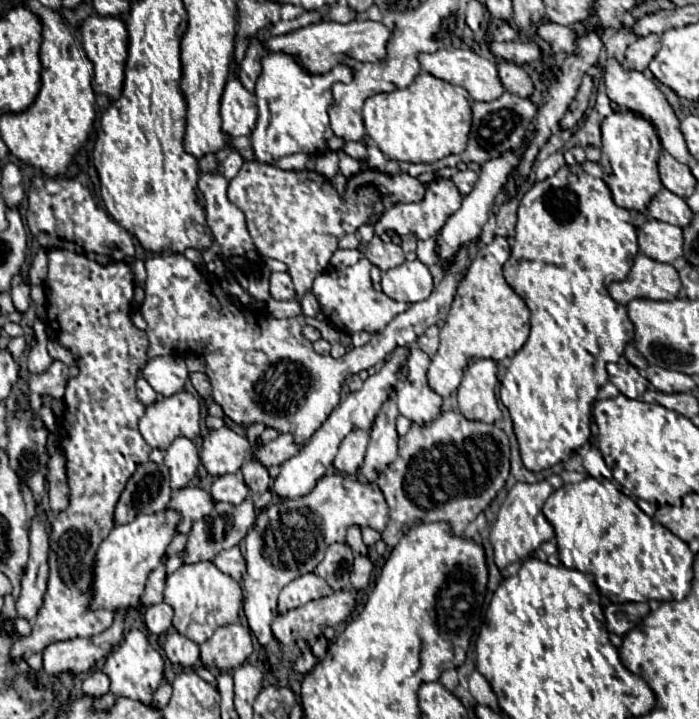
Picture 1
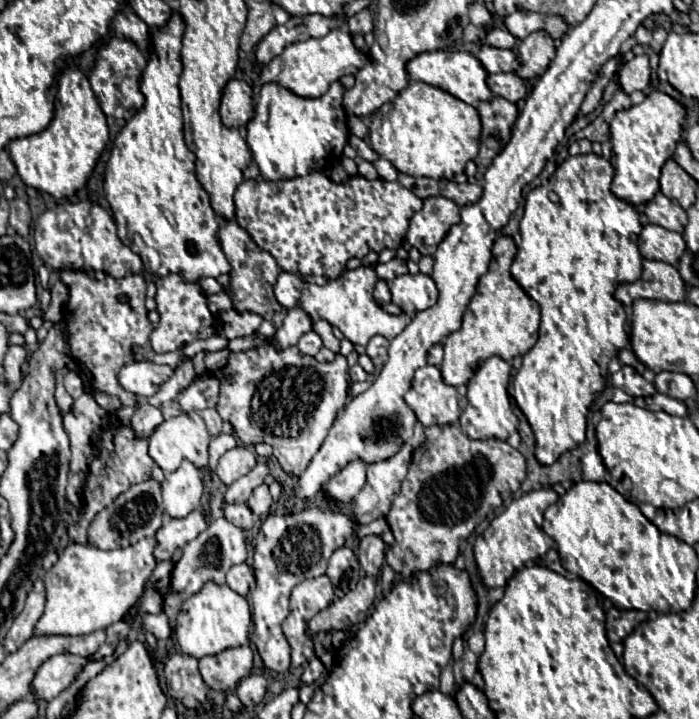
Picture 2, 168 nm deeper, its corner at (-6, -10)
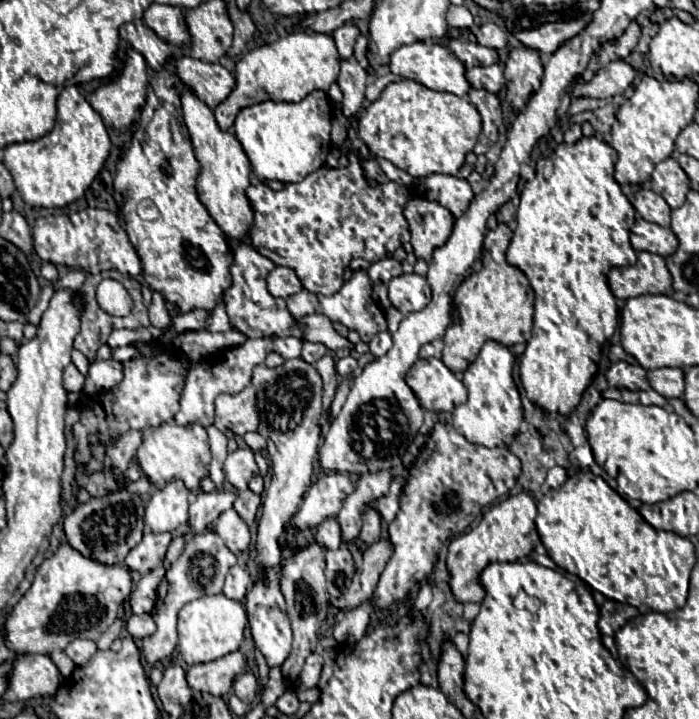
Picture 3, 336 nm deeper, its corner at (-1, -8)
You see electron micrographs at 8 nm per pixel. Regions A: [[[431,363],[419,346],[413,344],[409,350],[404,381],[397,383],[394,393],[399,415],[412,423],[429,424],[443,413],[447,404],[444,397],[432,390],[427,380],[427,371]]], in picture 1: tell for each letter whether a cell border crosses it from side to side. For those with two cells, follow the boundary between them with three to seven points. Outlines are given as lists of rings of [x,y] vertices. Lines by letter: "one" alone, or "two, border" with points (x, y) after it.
A: one

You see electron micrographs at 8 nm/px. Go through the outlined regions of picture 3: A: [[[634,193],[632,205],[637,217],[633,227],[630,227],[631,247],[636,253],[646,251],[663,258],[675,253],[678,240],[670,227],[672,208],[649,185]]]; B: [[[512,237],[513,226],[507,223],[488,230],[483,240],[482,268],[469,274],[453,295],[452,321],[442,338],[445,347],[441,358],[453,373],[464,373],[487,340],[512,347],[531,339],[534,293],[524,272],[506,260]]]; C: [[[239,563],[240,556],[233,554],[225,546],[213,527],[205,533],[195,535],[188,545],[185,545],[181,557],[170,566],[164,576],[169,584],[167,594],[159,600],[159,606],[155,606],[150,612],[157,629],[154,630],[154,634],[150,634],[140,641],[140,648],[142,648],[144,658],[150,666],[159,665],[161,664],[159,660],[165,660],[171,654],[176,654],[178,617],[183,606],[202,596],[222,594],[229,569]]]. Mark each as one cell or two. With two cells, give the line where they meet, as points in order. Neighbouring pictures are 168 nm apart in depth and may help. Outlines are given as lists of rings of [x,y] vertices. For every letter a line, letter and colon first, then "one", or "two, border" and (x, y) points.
A: two, border (637, 215), (639, 214), (648, 221), (669, 227)
B: one
C: one

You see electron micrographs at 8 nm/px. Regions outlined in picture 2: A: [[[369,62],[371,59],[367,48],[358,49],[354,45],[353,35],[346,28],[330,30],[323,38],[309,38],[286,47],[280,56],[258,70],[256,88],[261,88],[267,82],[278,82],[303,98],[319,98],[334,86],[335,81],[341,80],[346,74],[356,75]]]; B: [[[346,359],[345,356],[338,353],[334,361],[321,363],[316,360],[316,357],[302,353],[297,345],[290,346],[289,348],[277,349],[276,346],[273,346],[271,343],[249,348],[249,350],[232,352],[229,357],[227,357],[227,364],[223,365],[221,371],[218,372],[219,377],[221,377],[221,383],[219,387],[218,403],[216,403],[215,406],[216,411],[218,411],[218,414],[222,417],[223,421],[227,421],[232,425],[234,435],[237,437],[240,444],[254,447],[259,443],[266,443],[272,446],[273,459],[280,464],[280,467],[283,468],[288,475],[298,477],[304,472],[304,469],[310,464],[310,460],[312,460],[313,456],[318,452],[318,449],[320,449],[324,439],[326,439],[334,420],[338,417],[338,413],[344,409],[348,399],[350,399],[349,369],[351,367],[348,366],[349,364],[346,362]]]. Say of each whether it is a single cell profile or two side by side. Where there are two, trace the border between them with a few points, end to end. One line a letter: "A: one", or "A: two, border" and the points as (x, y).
A: one
B: one

